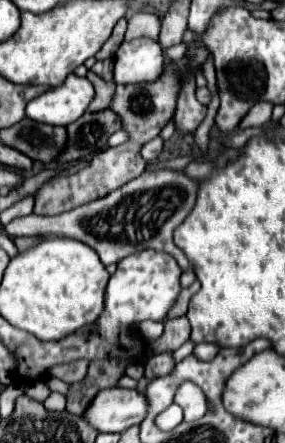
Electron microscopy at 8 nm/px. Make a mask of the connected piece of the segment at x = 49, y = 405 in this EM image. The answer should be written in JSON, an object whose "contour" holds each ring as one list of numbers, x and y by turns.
{"contour":[[52,392,42,404,44,404,46,410,58,410,58,412,60,412,60,410,64,410,64,406,66,406,66,398,64,398,62,394,58,394,58,392]]}

